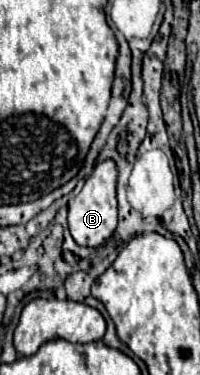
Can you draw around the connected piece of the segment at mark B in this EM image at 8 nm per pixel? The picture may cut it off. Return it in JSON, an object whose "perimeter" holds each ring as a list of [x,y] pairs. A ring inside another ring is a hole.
{"perimeter":[[[105,159],[95,165],[93,173],[85,181],[81,193],[69,201],[69,231],[73,239],[83,247],[99,247],[103,245],[117,227],[117,165],[111,159]]]}

